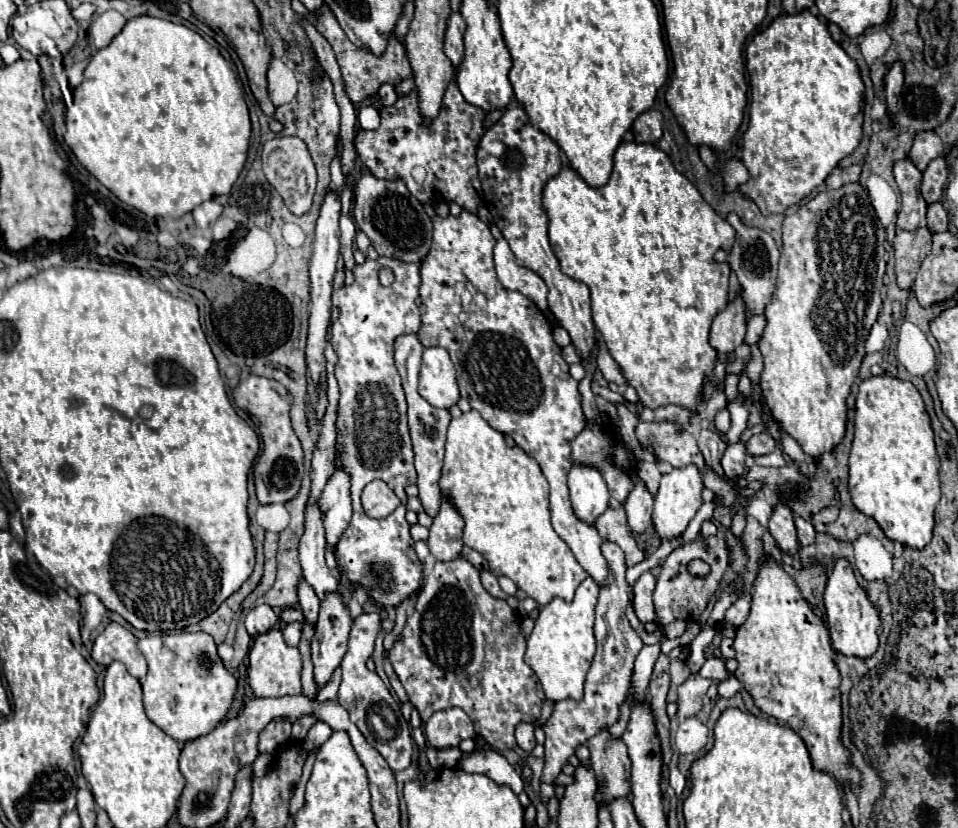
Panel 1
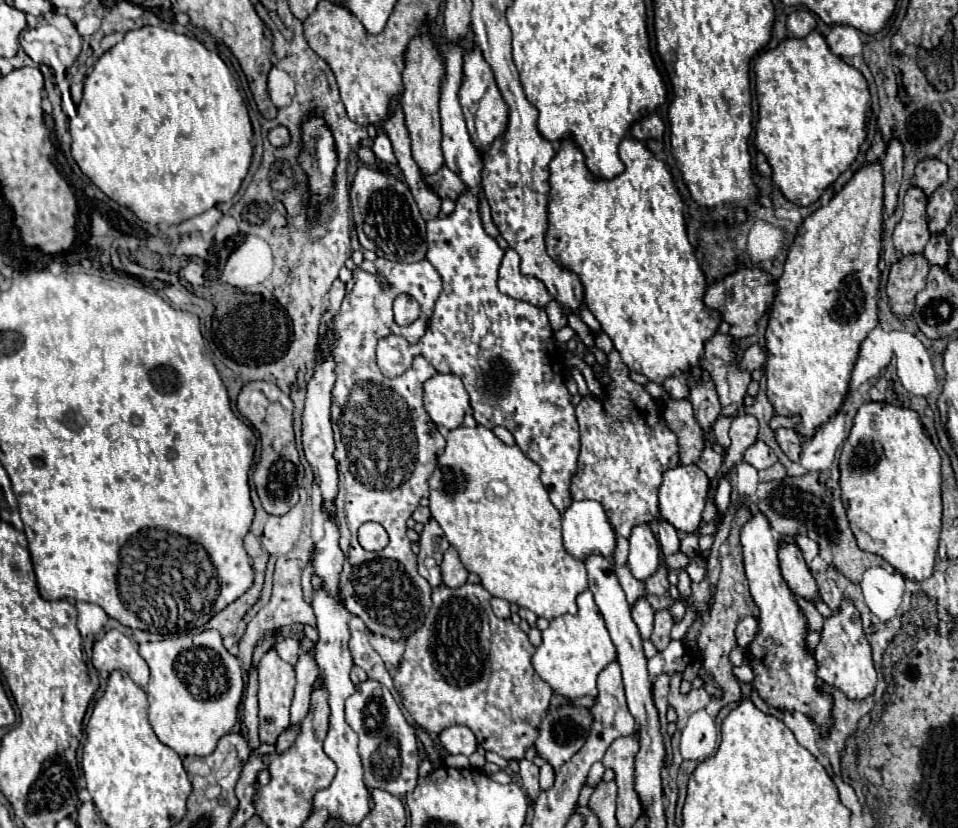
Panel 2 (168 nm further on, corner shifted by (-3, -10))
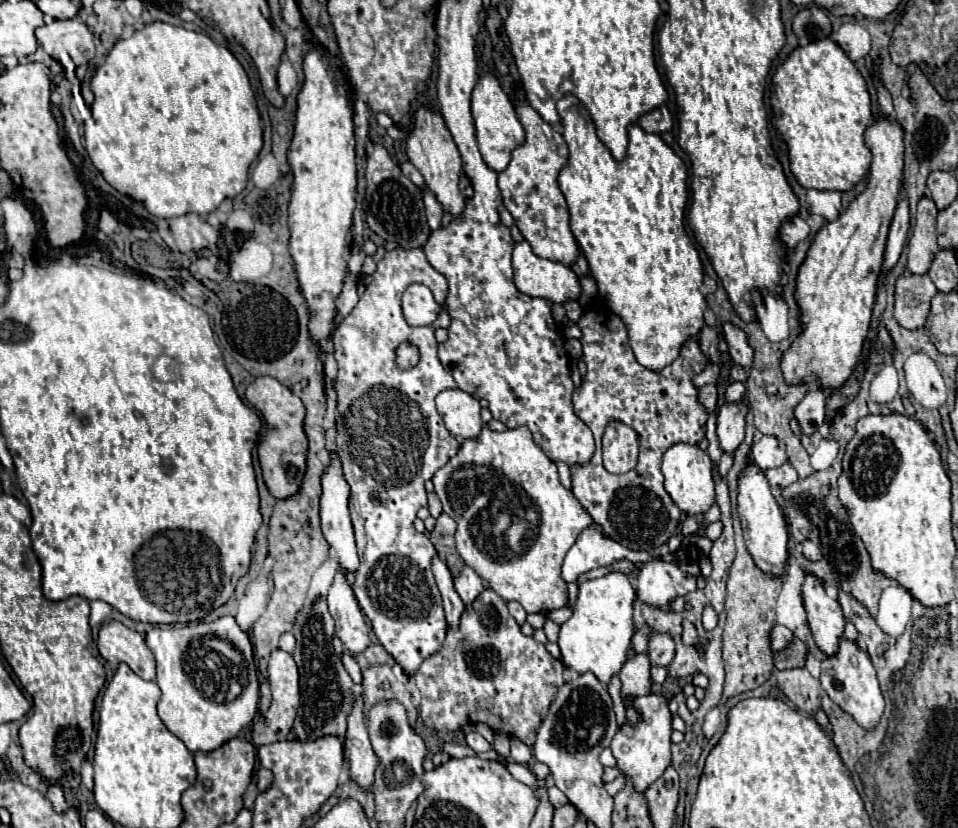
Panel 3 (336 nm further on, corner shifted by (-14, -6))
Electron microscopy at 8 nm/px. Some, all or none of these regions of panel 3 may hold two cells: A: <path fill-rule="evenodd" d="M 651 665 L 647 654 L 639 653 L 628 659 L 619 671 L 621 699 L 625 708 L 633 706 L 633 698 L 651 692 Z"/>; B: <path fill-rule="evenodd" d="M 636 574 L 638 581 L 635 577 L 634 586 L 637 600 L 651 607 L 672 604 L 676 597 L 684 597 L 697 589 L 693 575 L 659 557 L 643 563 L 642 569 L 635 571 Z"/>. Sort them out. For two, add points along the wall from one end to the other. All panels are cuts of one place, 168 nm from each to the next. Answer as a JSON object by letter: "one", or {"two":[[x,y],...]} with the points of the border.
{"A":"one","B":"one"}

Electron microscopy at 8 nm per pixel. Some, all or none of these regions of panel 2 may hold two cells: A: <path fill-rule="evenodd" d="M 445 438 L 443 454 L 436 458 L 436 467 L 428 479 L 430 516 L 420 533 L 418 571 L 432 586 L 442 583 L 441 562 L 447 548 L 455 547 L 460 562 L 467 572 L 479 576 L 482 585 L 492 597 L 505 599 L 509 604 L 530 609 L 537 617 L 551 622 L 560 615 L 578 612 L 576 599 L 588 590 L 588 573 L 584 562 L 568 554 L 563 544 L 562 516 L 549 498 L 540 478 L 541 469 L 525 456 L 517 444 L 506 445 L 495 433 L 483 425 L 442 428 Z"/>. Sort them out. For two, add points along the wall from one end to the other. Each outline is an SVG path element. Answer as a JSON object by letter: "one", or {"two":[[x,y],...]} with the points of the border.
{"A":{"two":[[430,516],[435,519],[450,545]]}}

